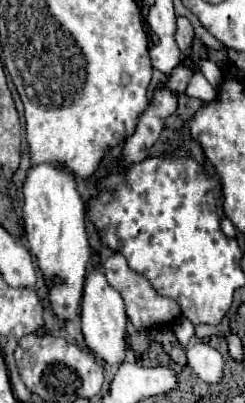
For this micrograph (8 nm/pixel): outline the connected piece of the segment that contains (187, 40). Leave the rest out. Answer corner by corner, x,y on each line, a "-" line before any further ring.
178,17
178,31
176,31
176,43
184,51
192,45
194,41
194,27
186,17

